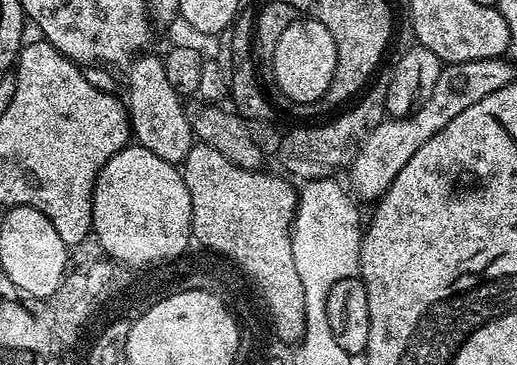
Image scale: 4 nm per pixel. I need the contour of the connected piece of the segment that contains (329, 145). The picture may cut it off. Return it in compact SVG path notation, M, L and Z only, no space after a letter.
M380 77L380 87L372 83L363 92L359 102L352 105L357 107L349 106L344 109L349 111L341 110L333 123L320 123L317 127L296 127L293 131L279 131L275 122L253 122L250 127L252 140L264 150L265 156L271 162L273 159L278 166L285 167L280 169L289 176L297 175L300 181L335 176L335 171L340 171L343 167L344 170L351 168L362 141L366 141L368 134L386 117L384 106L387 88L387 78Z

